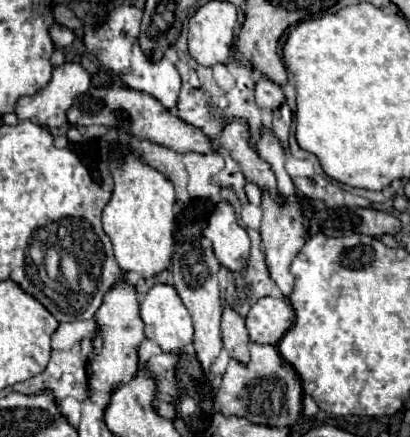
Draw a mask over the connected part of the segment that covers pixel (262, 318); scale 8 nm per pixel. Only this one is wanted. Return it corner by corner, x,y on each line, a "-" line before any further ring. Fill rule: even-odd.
261,298
245,318
251,342
275,346
293,324
293,308
283,298

